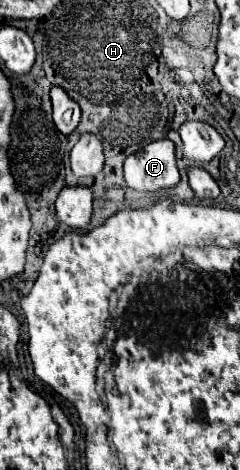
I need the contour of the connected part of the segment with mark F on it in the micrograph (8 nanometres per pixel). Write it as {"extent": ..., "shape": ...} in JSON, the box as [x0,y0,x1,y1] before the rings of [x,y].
{"extent":[124,138,180,192],"shape":[[[168,138],[156,140],[128,156],[124,162],[124,178],[130,188],[142,192],[176,186],[180,174],[176,168],[174,142]]]}

